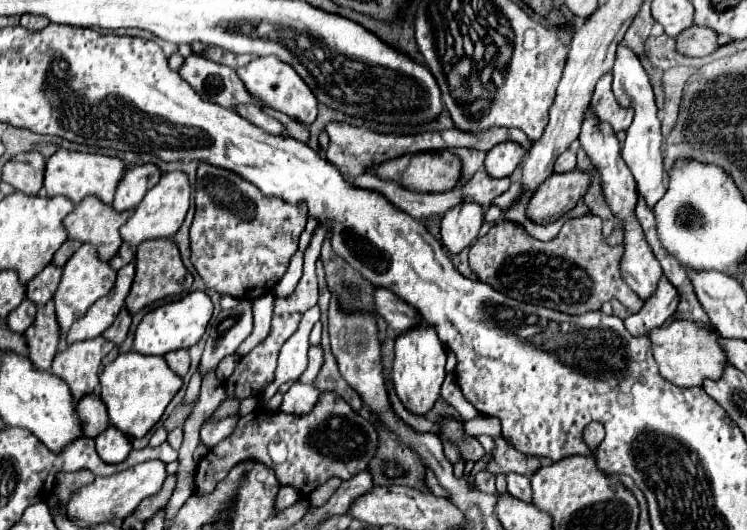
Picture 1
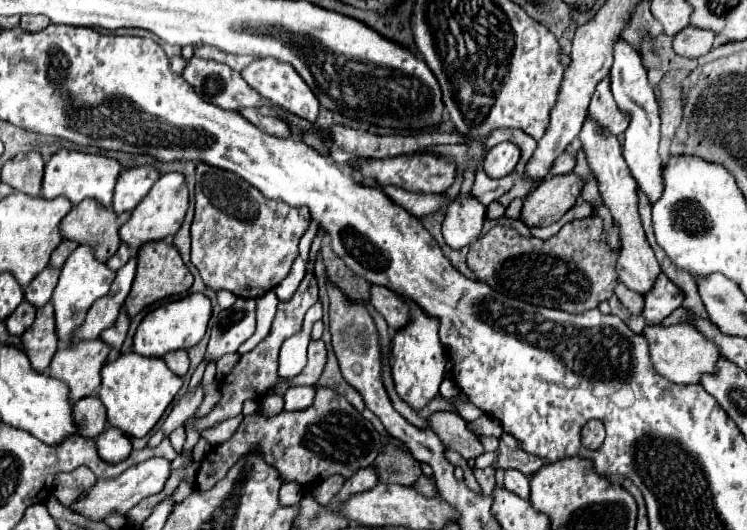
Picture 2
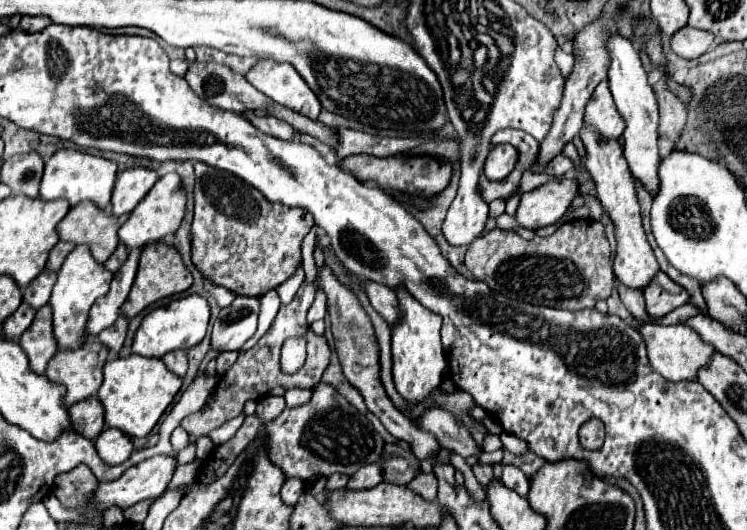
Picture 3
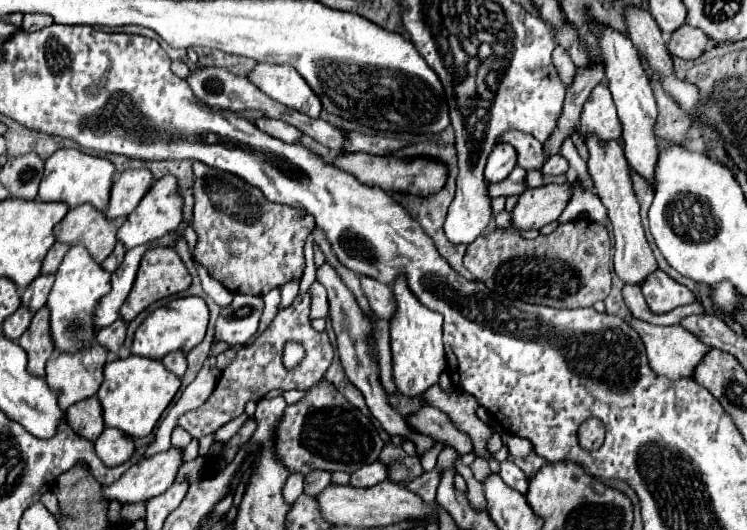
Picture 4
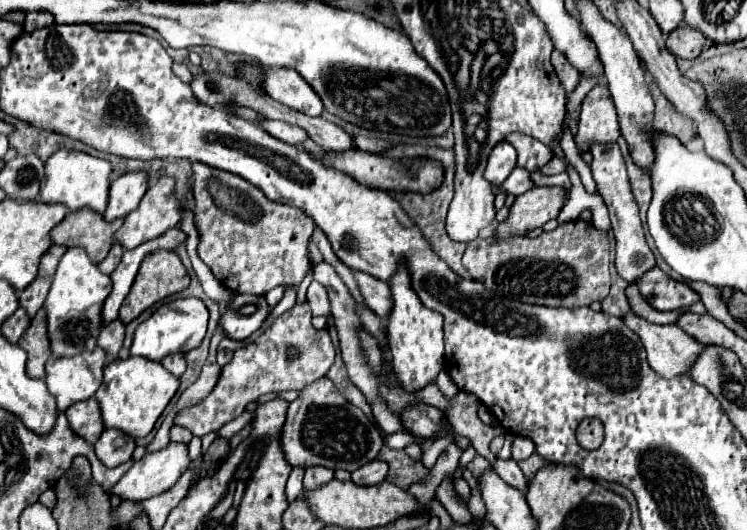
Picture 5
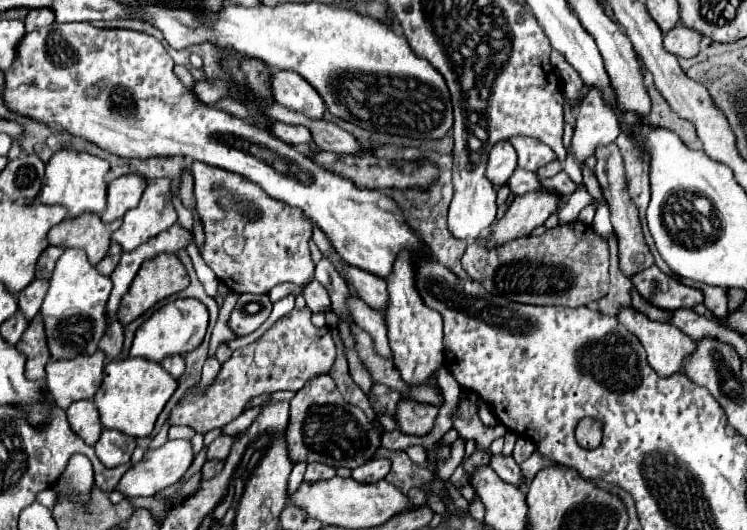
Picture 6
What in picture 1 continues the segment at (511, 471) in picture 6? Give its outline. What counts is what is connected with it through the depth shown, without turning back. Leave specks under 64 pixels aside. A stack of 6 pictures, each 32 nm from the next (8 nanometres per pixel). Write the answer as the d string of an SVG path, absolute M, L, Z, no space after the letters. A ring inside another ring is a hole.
M510 472L506 474L506 484L508 484L508 492L524 502L532 502L532 488L530 488L530 480L522 474Z

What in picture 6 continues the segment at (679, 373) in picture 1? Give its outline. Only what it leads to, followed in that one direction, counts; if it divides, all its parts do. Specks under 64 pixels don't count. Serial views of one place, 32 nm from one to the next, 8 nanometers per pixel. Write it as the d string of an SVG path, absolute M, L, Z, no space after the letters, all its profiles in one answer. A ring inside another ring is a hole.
M630 306L618 308L616 318L622 326L626 326L628 332L632 332L642 342L642 346L648 354L648 364L660 376L670 376L674 372L680 372L682 370L682 360L696 348L694 340L690 336L686 336L684 332L680 332L676 326L672 326L668 322L652 322L652 320L646 318L646 314L640 314L640 310L632 310Z

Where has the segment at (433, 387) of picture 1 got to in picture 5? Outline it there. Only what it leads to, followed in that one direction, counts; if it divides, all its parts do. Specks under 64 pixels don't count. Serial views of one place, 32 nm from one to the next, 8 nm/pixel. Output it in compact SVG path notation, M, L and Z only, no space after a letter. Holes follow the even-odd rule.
M404 262L398 264L398 270L390 278L392 308L388 314L388 346L392 352L394 372L406 392L414 392L434 382L438 372L444 366L444 342L442 342L442 314L426 308L418 294L412 290L410 272Z

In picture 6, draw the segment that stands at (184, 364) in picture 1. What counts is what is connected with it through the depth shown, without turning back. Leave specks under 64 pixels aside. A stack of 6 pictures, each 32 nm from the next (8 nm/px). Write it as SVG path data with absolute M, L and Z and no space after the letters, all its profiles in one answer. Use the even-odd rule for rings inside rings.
M168 356L168 358L164 358L160 364L162 364L162 368L164 368L172 378L178 378L178 376L184 372L184 358L182 358L182 356Z

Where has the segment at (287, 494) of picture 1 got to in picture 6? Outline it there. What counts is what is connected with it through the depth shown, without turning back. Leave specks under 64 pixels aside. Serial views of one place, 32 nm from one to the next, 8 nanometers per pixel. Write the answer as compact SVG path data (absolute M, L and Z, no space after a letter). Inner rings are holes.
M306 462L294 464L292 474L290 474L290 482L288 482L288 492L294 492L294 490L298 488L298 484L300 484L302 478L304 478L304 472L306 472Z

